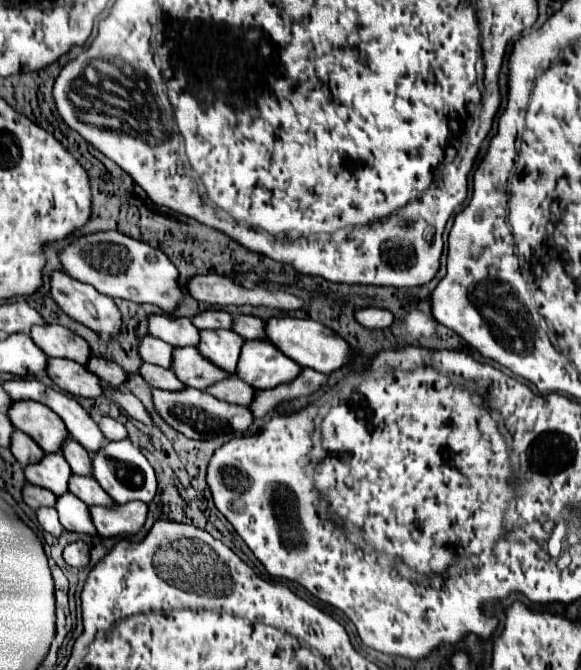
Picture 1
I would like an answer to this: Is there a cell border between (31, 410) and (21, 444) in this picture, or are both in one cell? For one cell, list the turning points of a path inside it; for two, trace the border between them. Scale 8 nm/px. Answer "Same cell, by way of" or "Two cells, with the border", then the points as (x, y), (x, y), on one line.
Two cells, with the border (14, 430), (23, 431), (23, 433), (29, 435), (31, 439), (35, 440), (35, 443), (39, 444), (39, 447), (44, 452)

